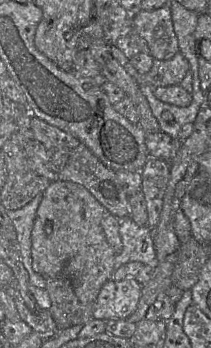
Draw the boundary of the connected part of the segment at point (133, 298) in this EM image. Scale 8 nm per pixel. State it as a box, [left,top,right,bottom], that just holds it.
[93,278,142,320]

